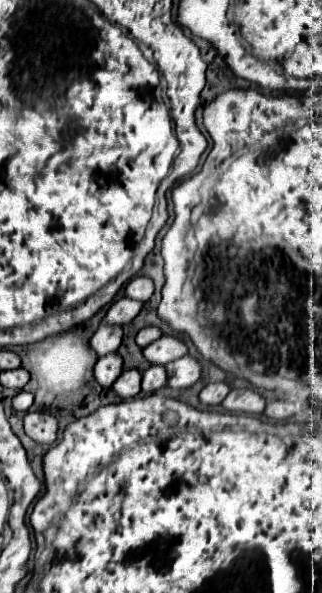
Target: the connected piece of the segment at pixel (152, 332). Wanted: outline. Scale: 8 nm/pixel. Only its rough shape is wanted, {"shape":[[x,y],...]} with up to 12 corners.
{"shape":[[150,325],[136,335],[140,347],[162,337],[162,329]]}

